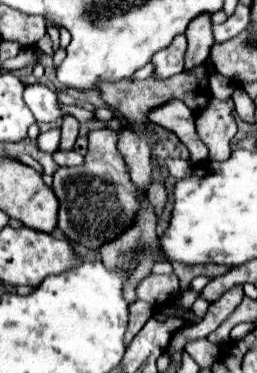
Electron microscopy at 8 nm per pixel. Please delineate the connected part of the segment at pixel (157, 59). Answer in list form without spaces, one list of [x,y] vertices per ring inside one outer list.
[[[180,35],[168,49],[162,49],[152,55],[152,65],[154,65],[154,79],[168,79],[174,77],[182,71],[182,61],[184,61],[184,49],[186,49],[186,37]]]

